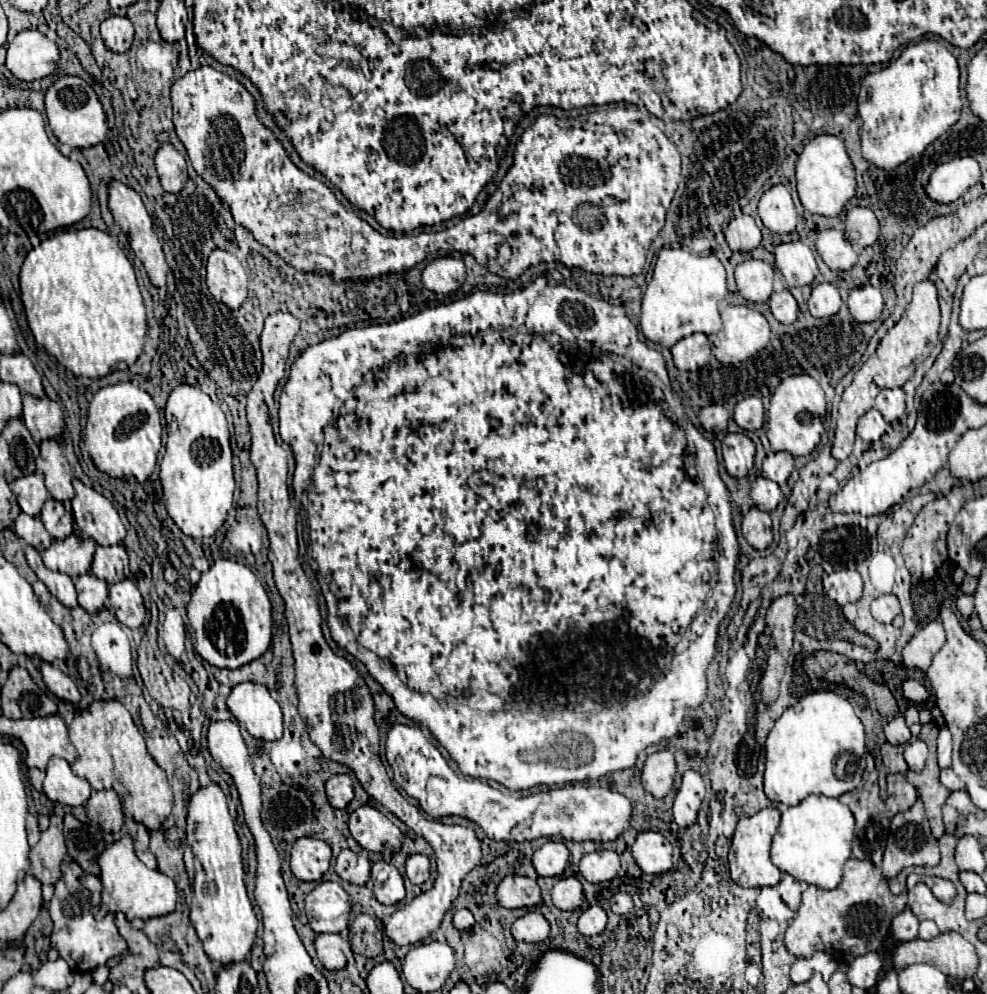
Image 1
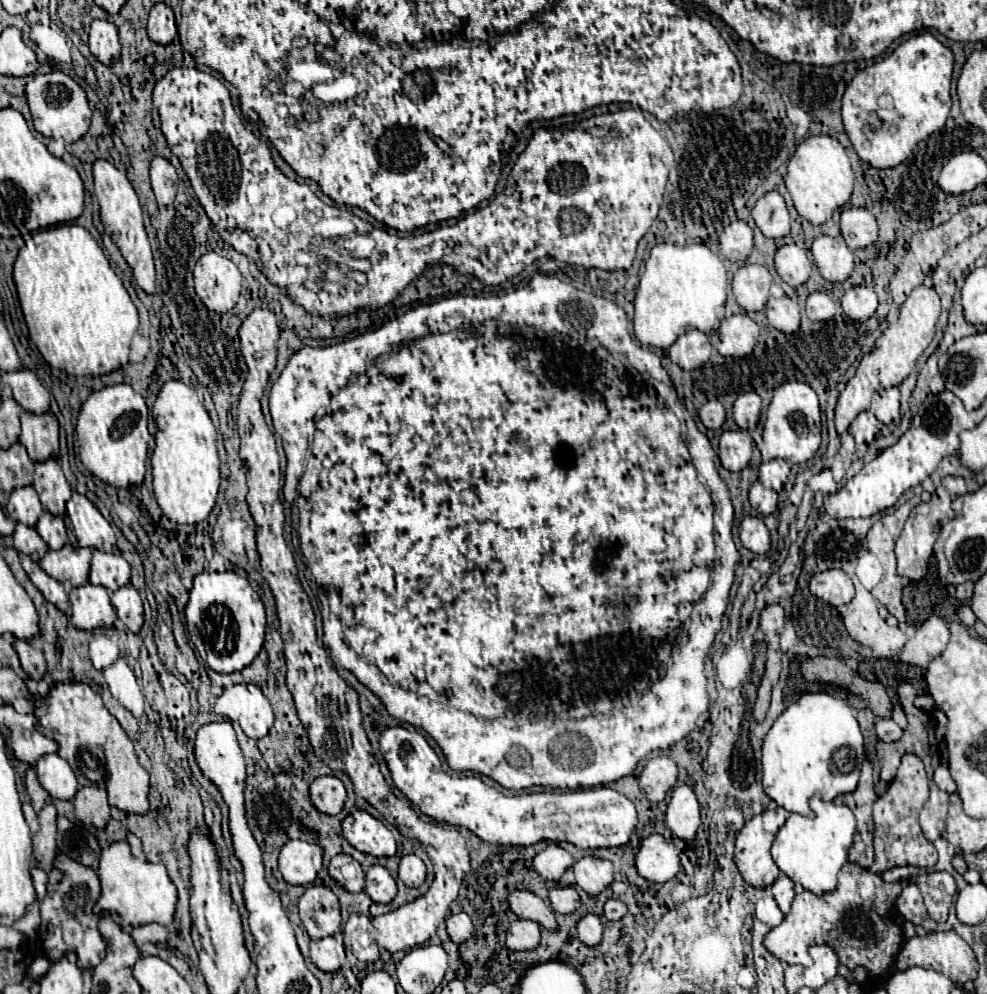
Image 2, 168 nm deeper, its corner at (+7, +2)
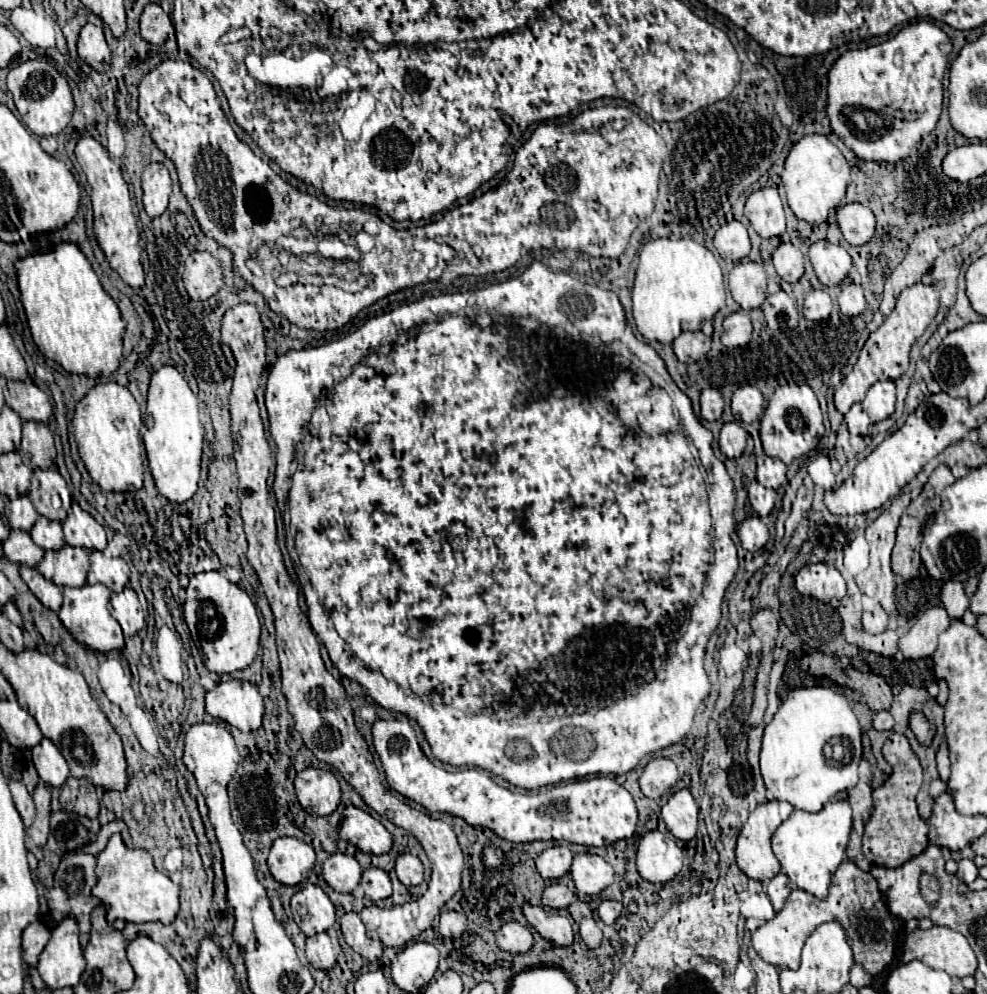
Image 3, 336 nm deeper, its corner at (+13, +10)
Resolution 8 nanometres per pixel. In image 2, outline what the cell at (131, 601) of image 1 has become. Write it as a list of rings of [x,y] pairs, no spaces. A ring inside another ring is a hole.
[[[127,584],[111,594],[111,604],[113,604],[113,610],[117,612],[117,618],[131,632],[137,634],[143,626],[143,602],[139,598],[139,592]]]

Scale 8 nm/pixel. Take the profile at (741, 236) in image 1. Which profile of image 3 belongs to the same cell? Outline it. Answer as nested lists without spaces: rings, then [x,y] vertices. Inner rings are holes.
[[[737,220],[723,224],[715,232],[715,248],[725,260],[735,262],[735,260],[745,258],[749,254],[749,250],[751,250],[747,228]]]

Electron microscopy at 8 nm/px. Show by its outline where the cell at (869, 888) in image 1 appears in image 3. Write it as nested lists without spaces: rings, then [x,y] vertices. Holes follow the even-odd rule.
[[[849,860],[843,862],[833,874],[833,882],[829,886],[829,894],[825,900],[819,900],[813,894],[795,888],[785,900],[783,910],[777,912],[773,920],[765,922],[753,932],[753,948],[765,962],[779,968],[797,970],[803,942],[823,922],[841,922],[847,942],[853,950],[855,962],[861,964],[869,974],[875,976],[891,964],[895,956],[895,920],[883,902],[877,880],[869,872],[859,870]]]

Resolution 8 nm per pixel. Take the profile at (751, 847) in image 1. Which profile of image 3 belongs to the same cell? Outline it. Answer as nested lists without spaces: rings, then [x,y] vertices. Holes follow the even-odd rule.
[[[771,800],[771,802],[759,804],[759,806],[749,814],[747,822],[743,824],[743,828],[741,828],[741,832],[739,832],[737,846],[735,846],[737,866],[739,866],[741,872],[745,872],[749,878],[755,878],[755,880],[759,880],[759,882],[765,882],[765,880],[771,880],[775,874],[779,874],[781,866],[779,866],[779,860],[775,858],[775,854],[771,852],[771,836],[773,836],[773,832],[777,830],[777,826],[791,816],[793,810],[795,810],[795,808],[793,808],[789,802]]]

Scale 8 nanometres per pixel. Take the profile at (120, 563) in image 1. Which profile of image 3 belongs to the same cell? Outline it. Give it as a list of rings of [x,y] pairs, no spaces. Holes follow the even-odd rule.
[[[93,550],[87,582],[89,584],[105,584],[109,590],[119,592],[129,582],[129,566],[123,558],[109,558],[103,552]]]

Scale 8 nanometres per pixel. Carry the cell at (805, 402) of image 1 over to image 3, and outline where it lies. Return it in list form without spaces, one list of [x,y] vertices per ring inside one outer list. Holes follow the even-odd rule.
[[[783,384],[775,388],[761,418],[761,430],[759,430],[763,450],[767,456],[777,456],[785,464],[791,464],[795,458],[811,452],[819,444],[823,432],[825,428],[819,402],[807,384]]]

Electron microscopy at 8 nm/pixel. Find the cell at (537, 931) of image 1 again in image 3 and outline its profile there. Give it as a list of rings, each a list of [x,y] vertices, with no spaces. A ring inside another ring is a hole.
[[[507,922],[499,928],[497,936],[497,946],[507,952],[527,952],[533,946],[533,934],[527,926],[519,922]]]

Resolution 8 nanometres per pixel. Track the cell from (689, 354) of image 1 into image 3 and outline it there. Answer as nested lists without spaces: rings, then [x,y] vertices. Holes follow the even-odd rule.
[[[701,330],[697,332],[681,332],[673,340],[673,352],[683,364],[697,362],[701,356],[705,356],[711,348],[711,338],[705,336]]]

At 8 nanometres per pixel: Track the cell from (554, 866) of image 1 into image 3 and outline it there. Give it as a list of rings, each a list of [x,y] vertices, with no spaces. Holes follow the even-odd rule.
[[[553,846],[553,848],[547,848],[543,850],[535,864],[537,864],[537,870],[543,878],[549,878],[549,880],[559,880],[569,868],[571,868],[571,860],[573,860],[573,854],[569,848],[565,846]]]

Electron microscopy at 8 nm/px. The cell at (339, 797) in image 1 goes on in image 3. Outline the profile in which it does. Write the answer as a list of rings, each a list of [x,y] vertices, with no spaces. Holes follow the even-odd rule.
[[[305,768],[295,778],[297,800],[313,816],[329,816],[341,800],[337,778],[329,770]]]

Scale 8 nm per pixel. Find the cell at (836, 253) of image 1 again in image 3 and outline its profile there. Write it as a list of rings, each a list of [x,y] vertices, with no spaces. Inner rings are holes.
[[[819,240],[809,248],[809,260],[825,286],[837,286],[851,270],[851,256],[839,244]]]

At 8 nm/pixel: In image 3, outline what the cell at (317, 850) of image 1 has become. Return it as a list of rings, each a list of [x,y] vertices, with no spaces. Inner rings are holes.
[[[277,838],[267,858],[273,878],[281,884],[299,884],[315,866],[315,850],[299,838]]]

